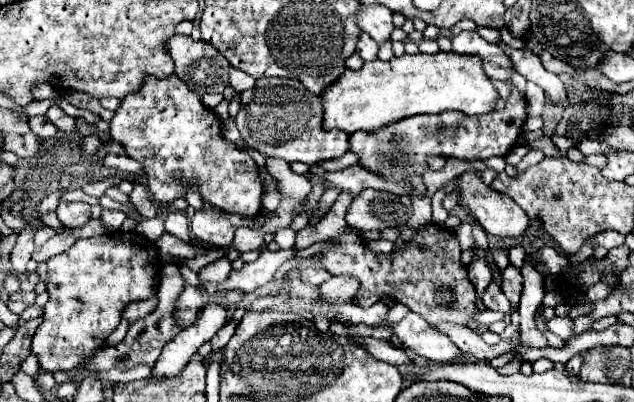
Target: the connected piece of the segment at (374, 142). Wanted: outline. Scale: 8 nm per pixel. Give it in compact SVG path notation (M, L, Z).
M512 87L512 95L506 101L504 111L492 111L482 117L466 117L464 113L438 113L416 115L396 121L396 125L384 125L376 131L356 131L350 135L350 151L358 155L362 169L384 177L386 181L408 181L410 175L424 175L428 171L430 157L454 157L460 161L490 159L494 155L506 155L518 141L522 123L526 119L526 101Z

